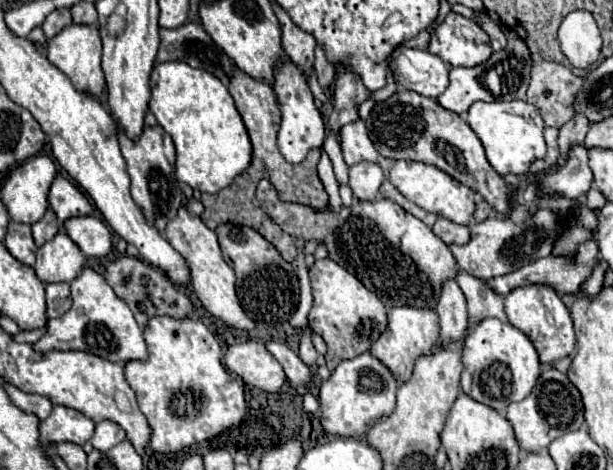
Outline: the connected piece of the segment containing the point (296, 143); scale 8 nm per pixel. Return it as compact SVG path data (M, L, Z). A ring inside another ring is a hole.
M278 61L276 69L274 69L274 77L276 77L274 91L276 91L278 103L282 107L282 125L280 125L278 147L286 161L302 163L312 147L322 147L322 137L326 137L324 119L314 105L306 77L302 77L302 71L294 63Z

